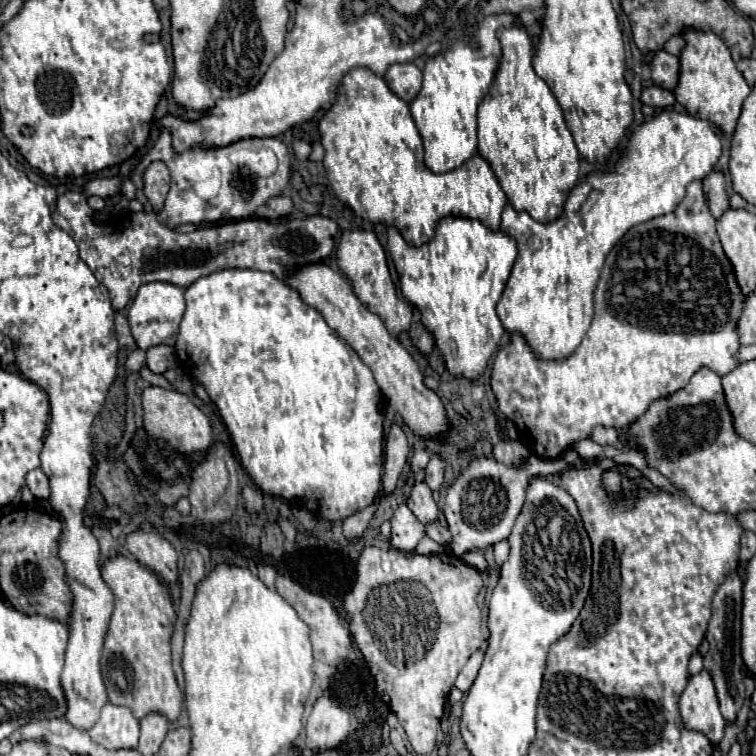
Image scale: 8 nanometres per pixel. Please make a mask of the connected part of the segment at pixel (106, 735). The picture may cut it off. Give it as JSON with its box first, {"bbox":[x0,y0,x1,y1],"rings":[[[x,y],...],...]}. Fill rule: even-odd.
{"bbox":[85,703,139,749],"rings":[[[107,703],[99,721],[85,731],[97,745],[105,749],[135,749],[139,739],[139,721],[127,707]]]}

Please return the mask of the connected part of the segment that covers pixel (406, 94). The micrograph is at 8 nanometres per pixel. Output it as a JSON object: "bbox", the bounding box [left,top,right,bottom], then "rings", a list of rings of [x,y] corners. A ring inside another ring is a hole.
{"bbox":[385,63,423,103],"rings":[[[395,63],[387,69],[385,81],[399,99],[403,99],[405,103],[411,103],[419,93],[423,75],[415,63]]]}

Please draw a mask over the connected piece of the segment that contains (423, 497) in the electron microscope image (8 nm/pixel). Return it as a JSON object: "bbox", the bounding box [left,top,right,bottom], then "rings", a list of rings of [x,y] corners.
{"bbox":[407,483,439,525],"rings":[[[415,483],[413,491],[411,491],[411,497],[407,501],[407,507],[415,513],[415,517],[423,523],[423,525],[429,525],[429,523],[435,523],[439,519],[439,509],[433,501],[433,495],[431,495],[431,489],[427,487],[427,483]]]}

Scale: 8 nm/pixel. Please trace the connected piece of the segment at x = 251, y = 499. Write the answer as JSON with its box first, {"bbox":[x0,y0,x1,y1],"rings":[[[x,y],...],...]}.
{"bbox":[243,485,265,513],"rings":[[[249,485],[243,487],[243,499],[245,499],[245,505],[247,505],[249,513],[261,513],[265,509],[265,497],[263,497],[263,493],[255,491]]]}

